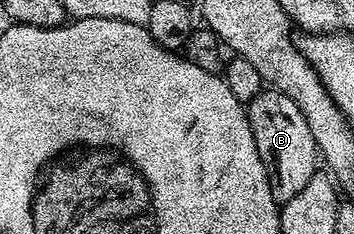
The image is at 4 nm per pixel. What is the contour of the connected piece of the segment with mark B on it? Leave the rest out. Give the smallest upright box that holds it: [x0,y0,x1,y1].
[248,89,320,205]

